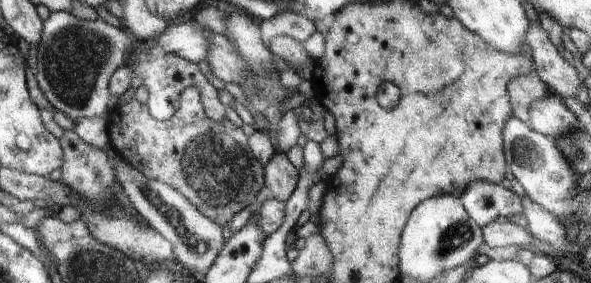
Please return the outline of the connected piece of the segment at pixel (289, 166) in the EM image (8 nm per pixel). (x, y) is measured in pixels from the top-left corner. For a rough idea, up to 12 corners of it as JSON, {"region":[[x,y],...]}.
{"region":[[286,153],[267,164],[268,195],[288,200],[298,186],[299,170]]}

